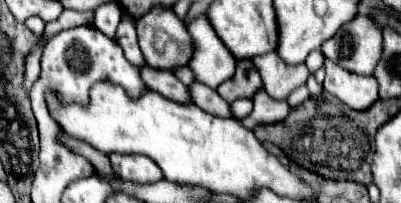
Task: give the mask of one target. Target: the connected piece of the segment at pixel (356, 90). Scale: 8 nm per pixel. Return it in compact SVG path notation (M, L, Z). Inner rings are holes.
M326 61L324 67L326 67L324 89L334 97L338 97L350 109L366 111L380 99L378 83L374 81L372 75L346 73L344 69L338 69L338 65L334 65L332 61Z

